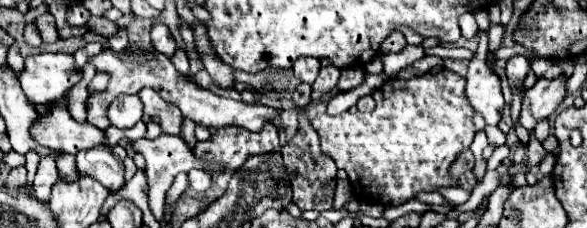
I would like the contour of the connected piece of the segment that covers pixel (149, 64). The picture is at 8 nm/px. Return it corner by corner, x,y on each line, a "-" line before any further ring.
132,43
128,45
124,51
102,51
96,57
88,59
96,71
104,71
110,75
110,85
104,93
90,93
88,101
86,101
86,111
88,111
88,123
106,129
110,125
110,121
106,119
106,109
108,105
122,93
138,93
142,87
152,87
154,91
160,93
162,99
172,101
184,117
192,119
194,123
200,123
204,127
226,127
226,125
234,125
234,127
244,127
248,131
260,131
266,123
274,121
282,111
268,107
268,105
244,105
242,101
236,99
226,99
220,97
208,89
198,87
194,81
188,81
184,75
180,75
174,65
170,63
168,57
164,57
162,53
156,53
156,49
152,49
150,43

